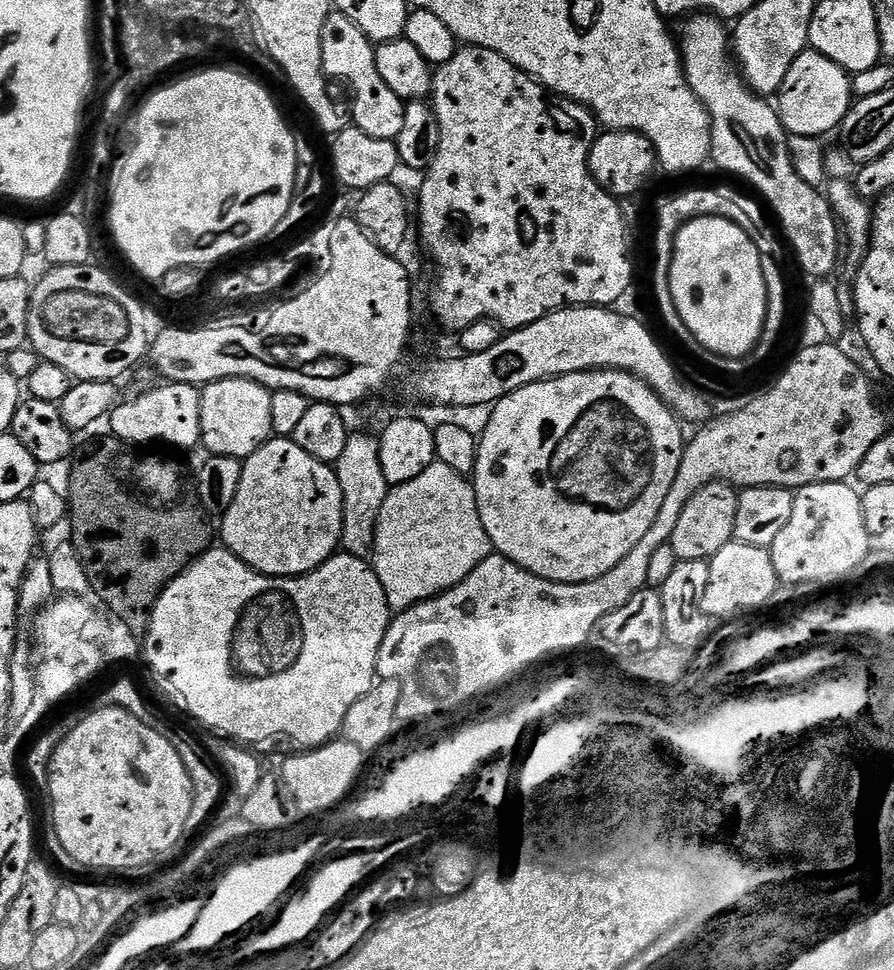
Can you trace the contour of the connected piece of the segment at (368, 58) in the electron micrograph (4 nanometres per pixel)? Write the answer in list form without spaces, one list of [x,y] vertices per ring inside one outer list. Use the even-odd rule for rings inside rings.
[[[335,10],[329,12],[326,22],[322,26],[320,41],[322,42],[322,66],[325,77],[331,78],[333,81],[335,81],[334,79],[345,80],[352,87],[351,123],[355,127],[361,128],[366,134],[370,134],[370,138],[396,141],[398,134],[402,134],[402,122],[406,118],[404,113],[406,104],[405,101],[398,98],[398,94],[394,94],[394,90],[390,90],[390,86],[386,86],[382,74],[378,74],[376,50],[372,41],[366,38],[366,34],[362,34],[362,30],[358,30],[358,26],[354,26],[354,22],[350,22],[350,18],[346,18],[346,14]]]

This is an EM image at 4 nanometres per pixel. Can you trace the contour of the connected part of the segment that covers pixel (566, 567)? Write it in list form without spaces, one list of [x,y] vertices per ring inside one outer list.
[[[601,368],[595,372],[575,372],[565,376],[555,376],[552,380],[539,380],[530,386],[522,386],[522,390],[514,390],[501,400],[491,405],[488,425],[478,436],[478,458],[476,471],[472,473],[472,489],[476,492],[478,514],[482,518],[482,526],[486,526],[486,534],[490,534],[493,549],[499,555],[514,561],[530,574],[538,578],[546,578],[550,582],[563,584],[581,584],[594,578],[602,578],[654,526],[654,518],[658,518],[658,510],[662,510],[662,502],[666,502],[666,494],[670,494],[670,486],[674,486],[674,478],[678,474],[678,466],[684,457],[686,435],[680,429],[681,421],[660,395],[644,380],[640,380],[631,372],[618,372],[614,368]]]

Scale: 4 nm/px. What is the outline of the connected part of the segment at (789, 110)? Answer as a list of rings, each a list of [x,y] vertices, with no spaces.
[[[805,50],[798,58],[794,58],[794,66],[786,74],[786,82],[782,82],[778,93],[778,111],[784,131],[794,136],[818,136],[827,137],[827,132],[835,133],[843,125],[854,103],[852,91],[853,77],[845,72],[842,66],[838,66],[830,58],[826,58],[820,52]]]

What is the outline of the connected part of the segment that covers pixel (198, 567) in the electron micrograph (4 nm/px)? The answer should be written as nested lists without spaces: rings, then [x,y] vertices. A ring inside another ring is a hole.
[[[213,546],[199,556],[178,578],[174,578],[166,586],[166,590],[158,598],[152,621],[148,627],[148,635],[143,637],[144,656],[152,667],[154,675],[168,692],[180,696],[188,712],[200,724],[221,732],[221,737],[244,746],[256,746],[263,740],[272,740],[275,736],[289,736],[297,740],[308,750],[315,750],[331,741],[343,729],[346,710],[362,698],[376,683],[376,667],[378,666],[378,650],[382,646],[382,638],[386,638],[386,630],[394,619],[394,613],[386,602],[386,590],[382,590],[382,582],[378,582],[376,572],[367,559],[347,554],[337,554],[329,558],[325,564],[304,576],[264,576],[255,572],[246,562],[238,559],[234,553],[223,546]]]

